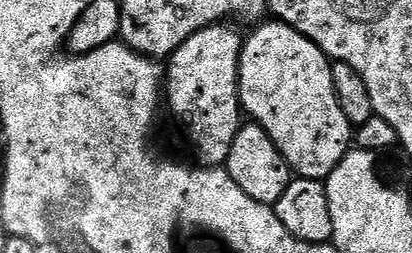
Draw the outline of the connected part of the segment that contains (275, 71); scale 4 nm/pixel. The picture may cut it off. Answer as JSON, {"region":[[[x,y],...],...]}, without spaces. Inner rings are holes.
{"region":[[[267,19],[246,34],[239,56],[239,103],[254,124],[262,127],[273,139],[277,151],[291,167],[292,174],[323,181],[338,167],[341,159],[353,145],[353,127],[341,111],[337,91],[333,85],[332,60],[301,31],[289,27],[284,21]]]}

